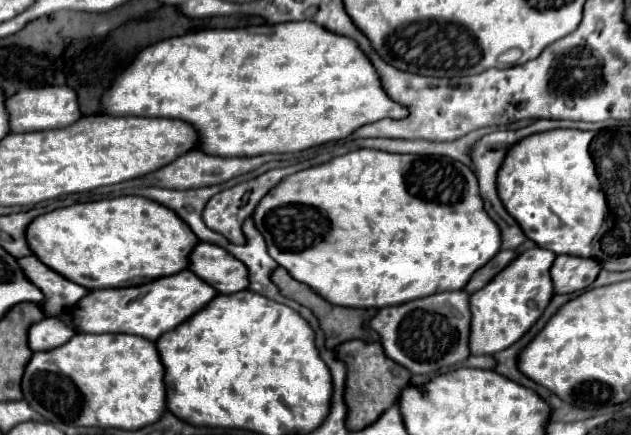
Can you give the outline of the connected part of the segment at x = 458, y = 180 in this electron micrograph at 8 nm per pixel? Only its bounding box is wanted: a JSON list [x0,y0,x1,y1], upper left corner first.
[253,149,501,307]

